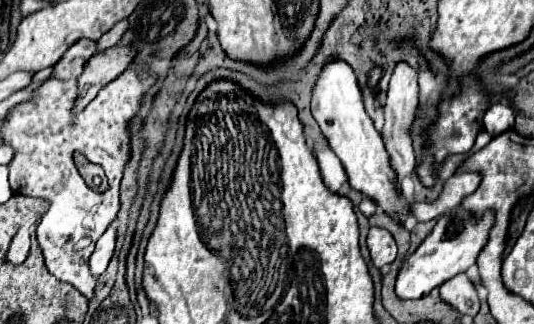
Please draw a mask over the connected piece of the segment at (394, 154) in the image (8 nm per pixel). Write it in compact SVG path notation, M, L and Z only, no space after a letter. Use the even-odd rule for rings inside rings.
M400 62L390 78L390 88L388 88L388 100L384 104L384 128L382 128L382 136L386 142L386 152L390 154L392 160L392 168L396 170L398 176L398 184L400 180L410 174L414 170L416 164L416 156L414 156L414 148L412 148L412 140L408 134L408 128L414 120L414 112L418 108L418 70L414 66L410 66L408 62Z

